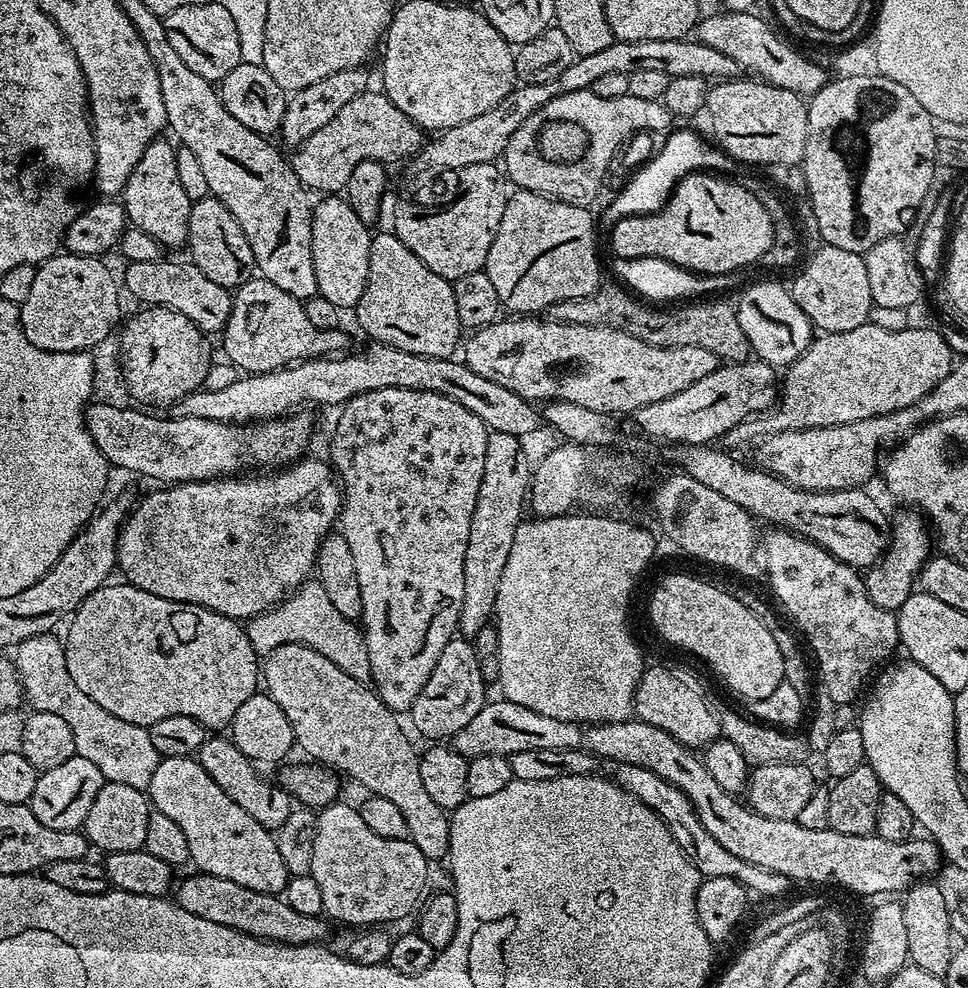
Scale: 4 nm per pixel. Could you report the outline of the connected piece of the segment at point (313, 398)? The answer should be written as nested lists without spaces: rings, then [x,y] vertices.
[[[369,341],[366,344],[366,348],[360,352],[354,354],[344,354],[335,357],[320,357],[318,359],[303,360],[299,364],[288,365],[285,368],[280,368],[278,371],[253,373],[245,375],[244,377],[237,378],[233,381],[225,383],[223,386],[216,390],[210,390],[210,388],[203,388],[198,391],[191,392],[188,395],[186,401],[186,409],[181,411],[181,415],[184,418],[210,418],[211,421],[226,421],[228,423],[251,423],[259,422],[262,420],[279,419],[285,415],[289,415],[291,412],[297,411],[302,407],[308,406],[304,404],[336,404],[340,406],[348,403],[353,397],[359,393],[366,393],[370,390],[376,389],[408,389],[408,390],[422,390],[426,393],[442,394],[442,398],[454,398],[454,402],[458,402],[458,406],[466,406],[466,410],[470,410],[470,414],[474,414],[479,420],[481,420],[491,431],[501,432],[502,434],[514,434],[521,438],[527,438],[531,432],[536,432],[539,428],[542,428],[542,416],[538,411],[537,405],[530,400],[523,400],[518,398],[518,394],[514,394],[514,390],[506,390],[506,386],[498,386],[498,382],[489,382],[487,378],[482,378],[482,374],[474,374],[474,370],[470,370],[468,365],[461,362],[456,358],[430,358],[429,356],[410,354],[409,351],[400,351],[396,347],[388,347],[385,344],[378,343],[376,341]]]

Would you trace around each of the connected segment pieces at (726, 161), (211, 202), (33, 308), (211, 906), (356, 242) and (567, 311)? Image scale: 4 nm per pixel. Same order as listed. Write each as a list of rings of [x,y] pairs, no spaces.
[[[673,131],[666,139],[658,154],[644,165],[621,190],[620,194],[607,206],[600,217],[601,225],[611,228],[623,216],[641,216],[643,213],[656,212],[671,196],[681,178],[695,171],[708,171],[718,174],[732,174],[739,170],[739,161],[715,145],[702,140],[698,135],[688,132]]]
[[[211,194],[192,201],[186,252],[192,255],[189,256],[191,263],[196,264],[210,282],[218,282],[218,286],[229,290],[242,287],[247,280],[253,279],[256,272],[254,250],[250,250],[250,242],[246,242],[246,234],[242,226],[238,226],[238,218],[234,218],[218,197]]]
[[[64,250],[37,267],[30,295],[24,304],[19,305],[20,325],[31,344],[39,348],[47,345],[47,352],[83,352],[93,349],[98,342],[113,333],[120,316],[120,288],[117,277],[115,280],[104,262],[101,257],[78,255]]]
[[[197,871],[195,875],[175,885],[174,899],[178,906],[182,906],[182,910],[190,910],[190,914],[206,918],[206,922],[218,922],[218,926],[230,926],[230,930],[245,932],[247,936],[259,940],[273,940],[276,944],[319,944],[327,941],[327,919],[298,914],[298,910],[290,910],[290,906],[279,895],[249,890],[247,886],[238,886],[238,882],[214,878],[214,874],[202,871]]]
[[[328,194],[317,199],[312,209],[312,257],[314,258],[314,270],[312,277],[316,279],[318,295],[334,302],[341,310],[355,309],[356,304],[362,298],[362,290],[366,290],[368,271],[370,270],[370,242],[373,233],[369,225],[354,214],[354,210],[348,205],[347,199],[340,194]]]
[[[605,283],[592,295],[583,296],[581,300],[559,300],[547,308],[547,319],[561,320],[567,324],[601,323],[609,328],[622,328],[634,338],[659,348],[698,346],[702,350],[710,350],[710,354],[724,362],[743,362],[749,359],[748,339],[746,334],[742,334],[736,309],[731,303],[728,305],[726,301],[720,300],[724,298],[704,298],[699,302],[685,303],[683,306],[659,308],[637,298],[619,283],[613,283]]]

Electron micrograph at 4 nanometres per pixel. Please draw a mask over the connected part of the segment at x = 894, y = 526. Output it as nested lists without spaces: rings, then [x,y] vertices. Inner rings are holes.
[[[900,510],[890,524],[888,549],[877,564],[863,573],[866,594],[876,608],[893,614],[899,613],[906,598],[914,591],[914,581],[920,575],[920,569],[930,558],[930,528],[925,517],[916,510]]]

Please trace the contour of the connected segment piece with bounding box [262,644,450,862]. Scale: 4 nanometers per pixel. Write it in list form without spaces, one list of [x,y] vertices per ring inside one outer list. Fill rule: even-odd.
[[[283,644],[267,653],[262,660],[262,688],[270,698],[274,698],[274,702],[278,702],[278,706],[282,706],[282,714],[286,714],[286,718],[290,718],[290,726],[292,733],[296,739],[295,747],[300,748],[305,752],[305,757],[311,758],[313,761],[319,762],[325,769],[331,770],[337,774],[349,776],[352,780],[357,780],[362,787],[365,788],[365,793],[381,796],[394,802],[394,806],[398,806],[398,810],[402,810],[402,815],[406,817],[406,826],[408,827],[408,839],[414,842],[414,846],[418,846],[418,850],[422,850],[422,854],[429,862],[436,860],[443,861],[448,855],[448,843],[450,842],[450,816],[442,806],[438,806],[438,802],[433,802],[430,798],[430,793],[426,791],[422,782],[422,770],[420,769],[421,753],[416,752],[416,748],[412,745],[410,737],[404,733],[404,728],[400,725],[401,717],[392,709],[386,707],[382,702],[382,698],[376,692],[376,689],[358,682],[358,678],[350,678],[350,674],[346,674],[346,670],[341,670],[338,666],[334,666],[334,662],[330,662],[330,658],[325,658],[322,654],[318,654],[318,650],[314,650],[305,644]]]

